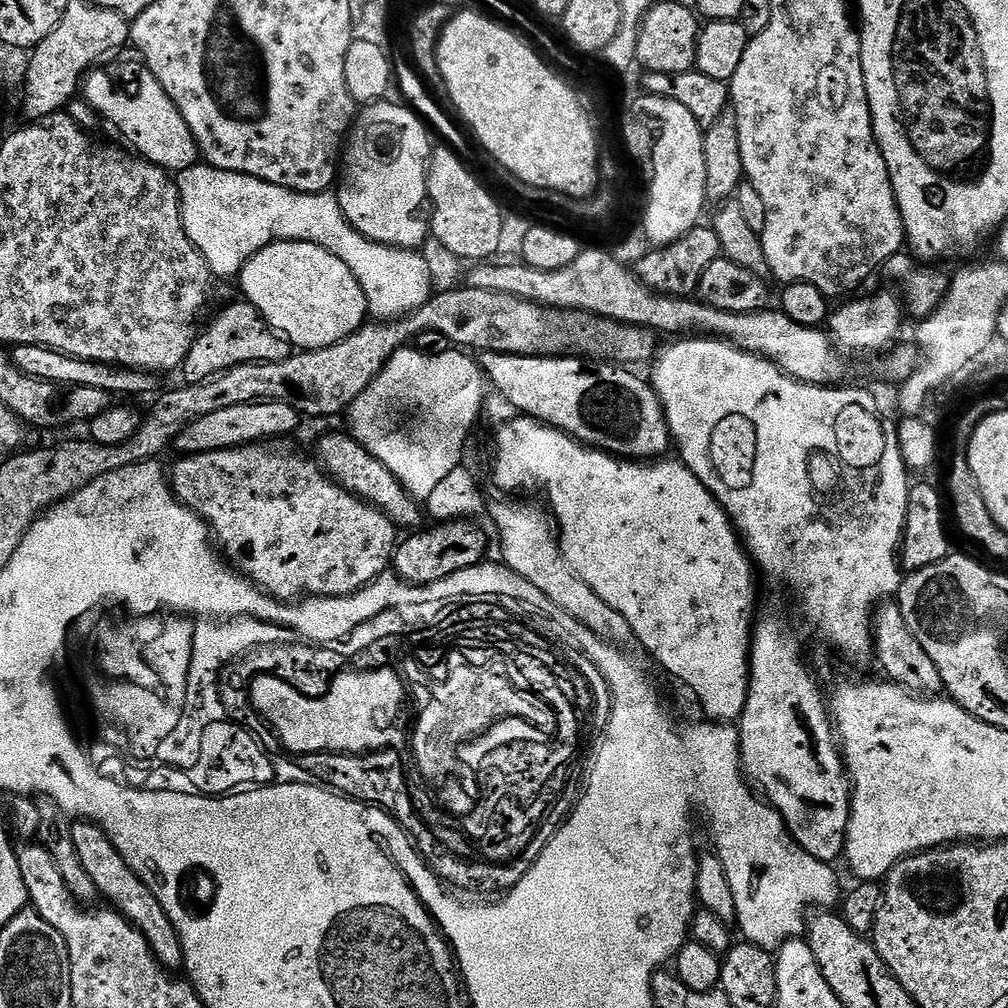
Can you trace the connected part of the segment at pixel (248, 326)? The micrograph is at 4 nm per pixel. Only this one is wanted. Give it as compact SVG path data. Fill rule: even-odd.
M247 302L232 304L224 308L212 320L208 329L201 331L192 341L182 365L184 380L197 384L209 380L220 372L230 370L239 364L261 364L262 362L278 362L293 355L293 345L289 344L279 332L260 316L260 311Z

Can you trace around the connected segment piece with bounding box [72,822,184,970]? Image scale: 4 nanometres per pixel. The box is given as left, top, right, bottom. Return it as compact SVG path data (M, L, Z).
M91 822L73 823L74 846L78 849L78 858L82 861L86 874L94 881L97 893L105 896L107 903L116 911L121 912L132 925L134 925L146 938L150 950L158 958L162 967L169 970L180 970L184 967L184 955L182 954L182 942L178 938L178 930L174 930L174 922L162 910L162 902L154 898L150 886L126 866L122 854L114 850L114 842L106 838L106 834L97 824Z

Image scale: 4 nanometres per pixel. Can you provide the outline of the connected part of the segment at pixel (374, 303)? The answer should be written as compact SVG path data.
M198 162L192 168L179 172L175 181L180 191L184 229L190 242L194 242L196 249L206 258L208 269L211 270L213 277L239 277L240 269L251 256L258 254L258 250L275 244L277 240L297 240L322 246L330 250L334 258L342 258L342 262L350 266L350 274L358 278L358 286L362 286L362 294L366 294L368 314L373 321L387 322L408 316L434 294L423 251L395 248L366 238L348 221L346 214L342 214L340 200L331 191L295 192L286 186L274 186L270 182L246 174L211 168L203 162Z

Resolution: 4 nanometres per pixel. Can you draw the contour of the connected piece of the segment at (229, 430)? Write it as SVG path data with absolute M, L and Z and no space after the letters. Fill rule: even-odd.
M270 400L267 402L257 402L254 404L243 404L242 406L230 406L226 410L214 410L214 414L206 414L202 418L198 418L197 420L193 421L192 424L187 424L185 428L181 429L178 436L176 436L174 440L175 447L180 447L179 450L181 453L184 454L195 454L198 452L213 452L214 450L218 450L219 448L234 448L241 444L250 444L253 442L264 442L267 441L269 438L284 438L287 432L292 432L296 428L296 419L298 419L298 413L295 408L292 408L288 404L279 404L276 400Z

